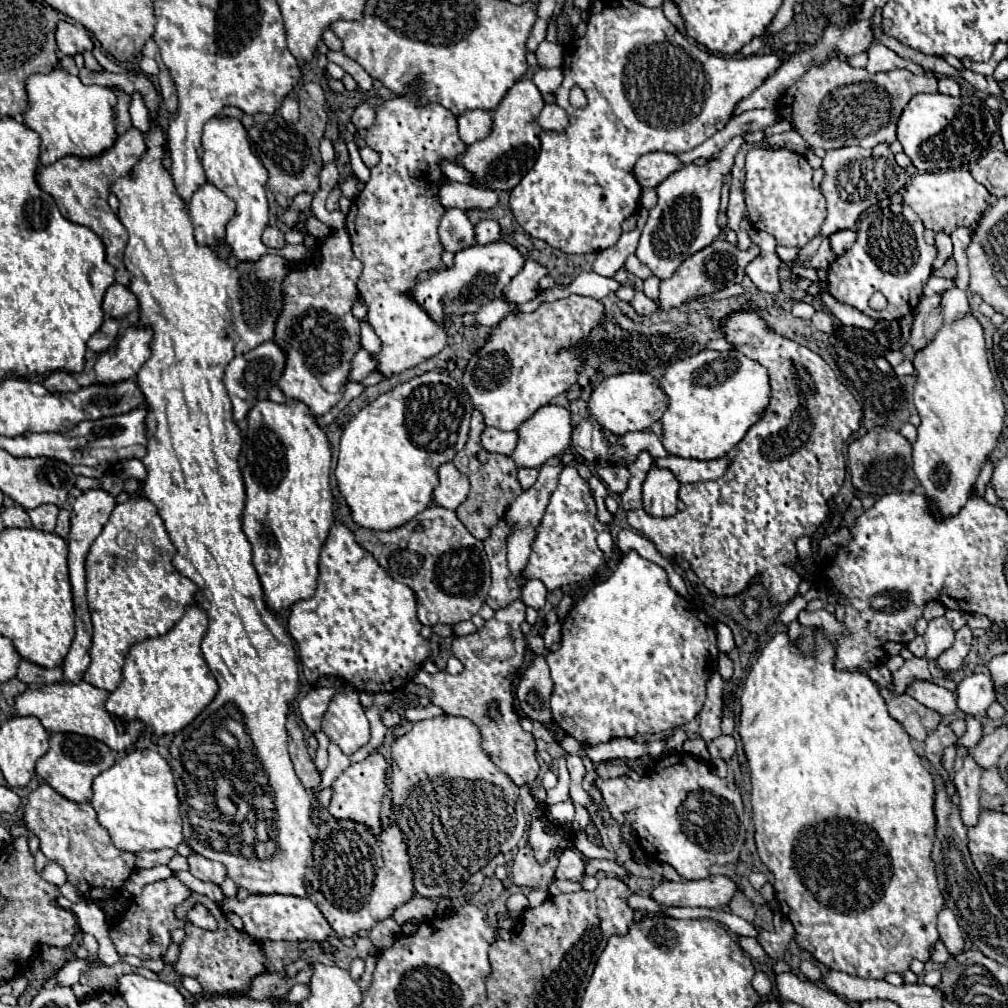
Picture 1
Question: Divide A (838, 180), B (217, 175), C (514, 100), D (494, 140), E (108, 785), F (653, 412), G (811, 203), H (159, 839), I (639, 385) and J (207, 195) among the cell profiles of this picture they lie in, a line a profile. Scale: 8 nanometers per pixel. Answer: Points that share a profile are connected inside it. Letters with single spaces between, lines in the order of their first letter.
A
B
C D
E H
F I
G
J

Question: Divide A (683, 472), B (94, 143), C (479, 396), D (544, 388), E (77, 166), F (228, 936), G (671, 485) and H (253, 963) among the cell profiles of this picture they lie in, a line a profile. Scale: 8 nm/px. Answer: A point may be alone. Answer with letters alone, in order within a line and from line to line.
A
B
C D
E
F H
G

